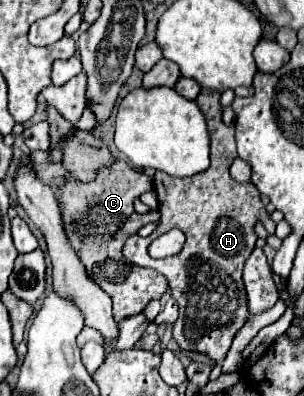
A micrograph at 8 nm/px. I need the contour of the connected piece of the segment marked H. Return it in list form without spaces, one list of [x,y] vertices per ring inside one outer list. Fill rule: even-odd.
[[[202,88],[196,104],[200,106],[208,124],[210,168],[188,178],[156,172],[154,192],[158,194],[158,212],[162,222],[148,238],[128,238],[124,244],[124,258],[136,266],[150,266],[166,276],[172,296],[180,306],[180,316],[174,322],[174,340],[178,346],[182,350],[204,352],[212,360],[222,362],[236,332],[248,318],[242,266],[254,250],[254,224],[256,220],[262,220],[269,234],[275,234],[275,230],[271,228],[269,214],[266,214],[264,204],[260,202],[260,192],[252,184],[240,184],[232,180],[228,172],[232,160],[236,158],[236,140],[234,128],[222,122],[220,94]],[[172,228],[180,228],[186,234],[184,248],[178,254],[162,260],[150,258],[148,244]]]

